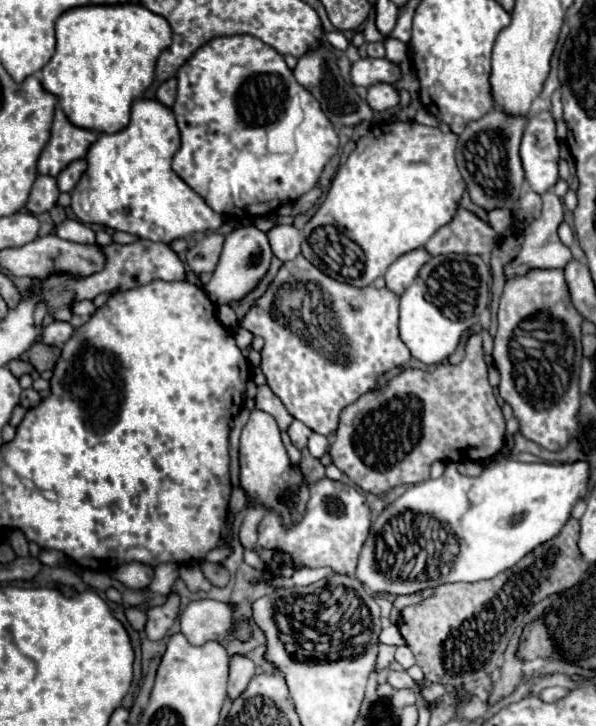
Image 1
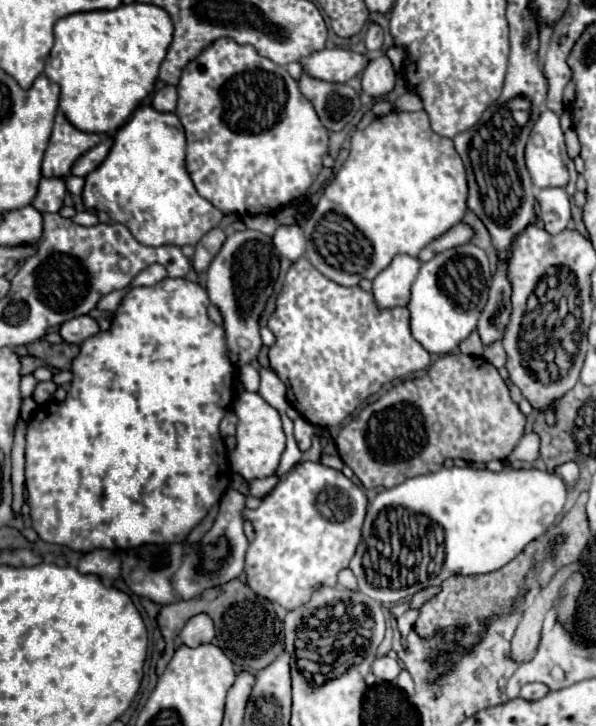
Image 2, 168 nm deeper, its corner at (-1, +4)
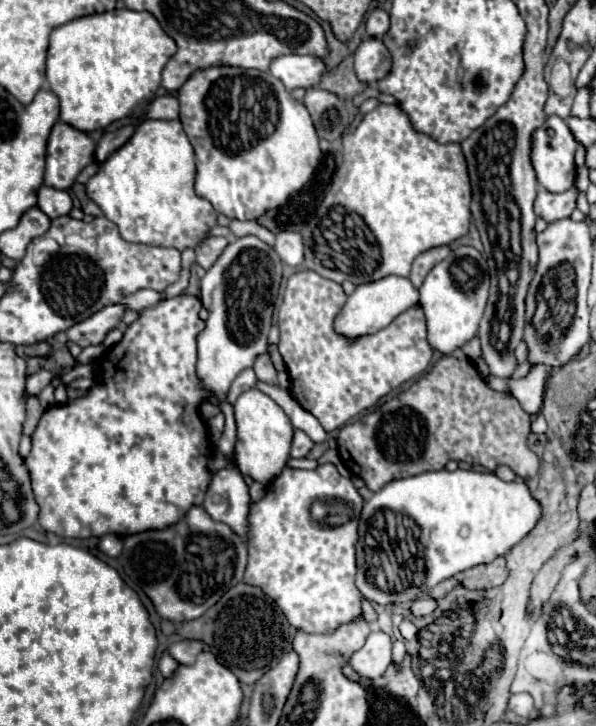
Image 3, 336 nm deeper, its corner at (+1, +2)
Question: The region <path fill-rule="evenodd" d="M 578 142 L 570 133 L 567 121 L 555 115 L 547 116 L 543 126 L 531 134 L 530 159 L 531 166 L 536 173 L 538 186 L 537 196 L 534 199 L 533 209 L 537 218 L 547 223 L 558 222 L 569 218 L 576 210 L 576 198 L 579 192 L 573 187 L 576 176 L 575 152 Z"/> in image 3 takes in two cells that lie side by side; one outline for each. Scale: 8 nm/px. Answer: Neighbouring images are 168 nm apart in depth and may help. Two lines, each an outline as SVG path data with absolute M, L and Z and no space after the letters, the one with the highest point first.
M555 115L547 116L543 126L531 134L530 159L531 166L536 173L538 186L548 192L560 193L573 188L576 176L575 152L578 149L578 142L570 133L567 121Z
M575 187L560 193L548 192L548 190L538 188L533 205L536 217L542 218L547 223L569 218L577 209L576 198L578 193Z

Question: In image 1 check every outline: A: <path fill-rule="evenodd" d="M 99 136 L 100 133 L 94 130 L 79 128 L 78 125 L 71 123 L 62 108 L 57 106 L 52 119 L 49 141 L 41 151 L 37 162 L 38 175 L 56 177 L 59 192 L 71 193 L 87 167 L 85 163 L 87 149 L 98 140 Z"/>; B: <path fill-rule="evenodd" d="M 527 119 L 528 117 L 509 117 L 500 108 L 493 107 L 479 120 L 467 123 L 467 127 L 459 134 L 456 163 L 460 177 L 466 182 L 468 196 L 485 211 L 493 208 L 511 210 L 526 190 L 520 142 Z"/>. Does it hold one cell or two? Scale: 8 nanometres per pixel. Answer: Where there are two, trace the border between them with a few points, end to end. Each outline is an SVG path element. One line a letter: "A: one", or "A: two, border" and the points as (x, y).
A: two, border (84, 159), (71, 161), (55, 176)
B: one

